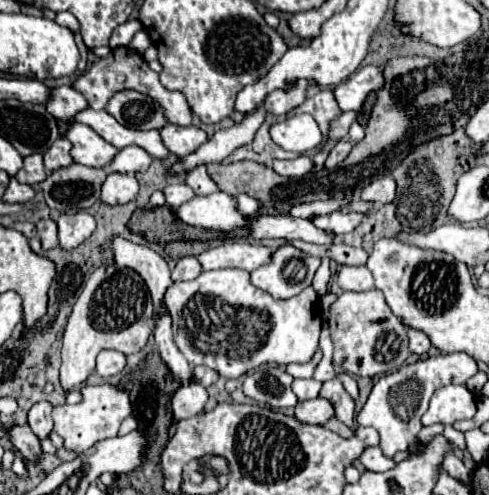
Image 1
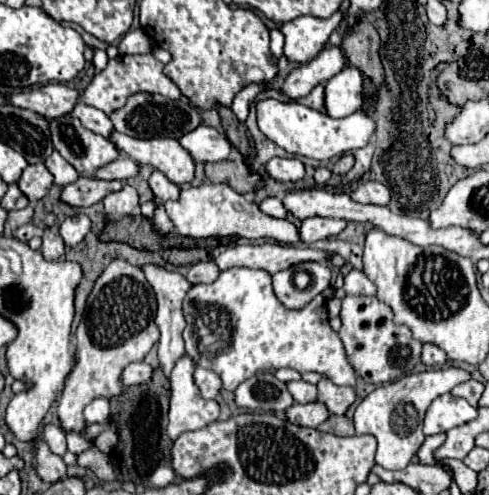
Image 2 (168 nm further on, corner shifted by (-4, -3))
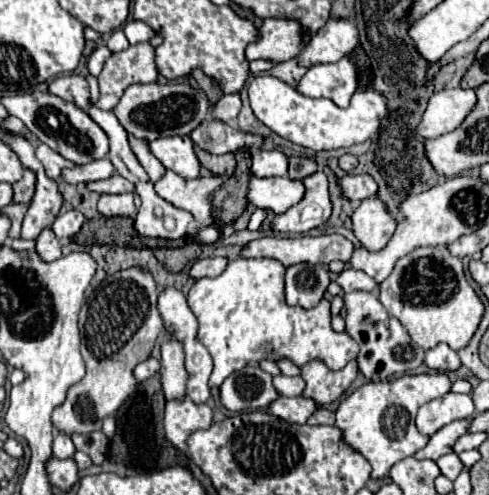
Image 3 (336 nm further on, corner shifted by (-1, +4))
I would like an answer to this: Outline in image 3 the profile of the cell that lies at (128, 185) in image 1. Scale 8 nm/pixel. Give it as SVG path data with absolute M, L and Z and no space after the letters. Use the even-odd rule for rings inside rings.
M102 194L98 212L102 216L134 216L134 194Z

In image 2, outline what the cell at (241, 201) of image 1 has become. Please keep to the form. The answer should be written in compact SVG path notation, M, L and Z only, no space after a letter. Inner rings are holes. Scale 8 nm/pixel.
M267 197L265 201L261 201L259 209L263 213L267 213L269 217L279 217L279 219L285 219L287 217L287 211L283 207L283 203L277 199L277 197Z

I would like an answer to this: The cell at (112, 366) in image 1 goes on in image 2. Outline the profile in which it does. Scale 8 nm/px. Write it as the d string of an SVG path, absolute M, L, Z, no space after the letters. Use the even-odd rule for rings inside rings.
M139 361L139 363L131 363L129 367L125 367L123 371L123 383L125 387L131 387L131 385L143 385L151 379L151 373L153 373L153 367Z

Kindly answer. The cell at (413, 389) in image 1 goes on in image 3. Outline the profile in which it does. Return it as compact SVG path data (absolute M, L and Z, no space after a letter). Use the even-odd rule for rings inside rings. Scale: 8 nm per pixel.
M444 372L406 374L390 382L368 382L340 402L336 410L336 426L342 430L344 440L370 460L372 478L382 478L392 464L414 456L428 444L430 438L420 434L414 424L416 412L422 404L444 396L450 386L452 382Z

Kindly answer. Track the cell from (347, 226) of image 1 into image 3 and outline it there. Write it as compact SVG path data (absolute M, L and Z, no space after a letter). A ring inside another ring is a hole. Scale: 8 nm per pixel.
M322 170L306 176L302 180L306 186L306 196L302 202L292 206L288 212L278 214L274 218L274 230L284 234L306 234L314 228L320 228L332 212L332 204L328 198L328 178Z

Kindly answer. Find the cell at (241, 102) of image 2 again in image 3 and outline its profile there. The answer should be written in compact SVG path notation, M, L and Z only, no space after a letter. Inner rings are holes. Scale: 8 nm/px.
M226 94L224 98L218 100L218 104L214 106L214 118L222 120L222 122L230 122L236 120L238 112L242 108L242 100L240 94Z

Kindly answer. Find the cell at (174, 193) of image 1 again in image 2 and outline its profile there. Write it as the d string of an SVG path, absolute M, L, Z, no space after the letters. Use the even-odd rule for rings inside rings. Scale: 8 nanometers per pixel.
M153 171L149 177L149 187L153 191L155 197L159 197L161 201L173 201L179 195L179 187L175 183L171 183L161 171Z

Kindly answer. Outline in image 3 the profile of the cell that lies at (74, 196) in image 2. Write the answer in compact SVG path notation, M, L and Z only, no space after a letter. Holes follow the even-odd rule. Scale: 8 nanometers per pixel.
M118 174L110 176L110 178L106 178L106 180L90 182L90 184L86 184L86 188L92 190L92 192L98 192L98 194L122 194L122 192L134 192L134 186L132 186L126 178L122 178L122 176L118 176Z

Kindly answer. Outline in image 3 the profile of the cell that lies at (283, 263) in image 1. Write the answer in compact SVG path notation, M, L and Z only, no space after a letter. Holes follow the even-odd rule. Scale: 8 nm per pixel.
M294 264L286 268L286 304L312 308L316 306L330 284L328 270L320 264Z

